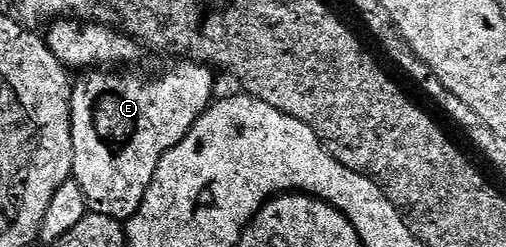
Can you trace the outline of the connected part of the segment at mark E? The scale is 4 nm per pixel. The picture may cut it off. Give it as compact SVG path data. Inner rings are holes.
M181 61L178 62L181 63L177 67L177 71L169 71L166 73L166 75L161 75L158 77L158 79L149 79L144 83L143 80L140 79L137 75L113 75L117 73L110 73L108 70L105 69L93 69L90 70L88 73L82 74L85 75L82 77L81 80L76 80L76 82L73 83L73 100L71 101L71 141L73 142L73 173L71 178L76 181L76 183L79 185L79 189L83 189L83 197L85 198L85 205L86 208L92 214L95 215L106 215L107 217L111 217L112 219L120 219L122 221L128 221L132 219L133 215L138 211L139 208L141 208L141 202L143 201L143 197L147 193L147 189L151 185L151 181L155 177L155 169L159 165L159 161L163 158L165 154L167 154L168 151L171 150L175 145L179 145L179 141L183 141L183 137L186 133L189 132L189 130L193 127L193 122L198 119L198 117L201 116L201 114L210 107L210 105L214 102L215 94L213 95L213 75L214 72L210 70L208 66L204 63L194 63L192 61Z

